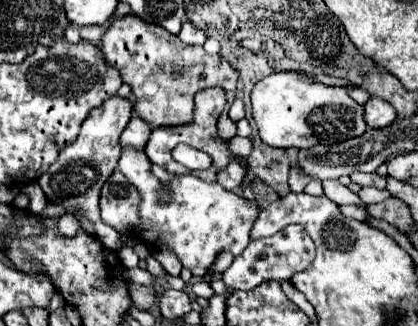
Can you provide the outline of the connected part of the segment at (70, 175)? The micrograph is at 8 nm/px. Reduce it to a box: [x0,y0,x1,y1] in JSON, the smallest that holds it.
[38,95,132,245]

